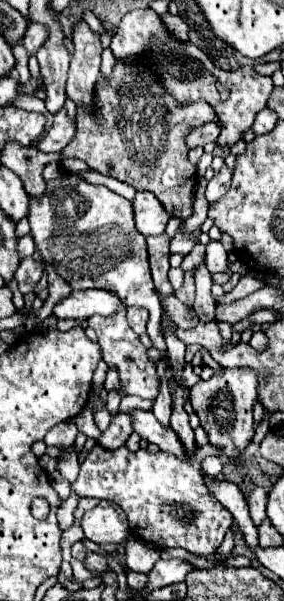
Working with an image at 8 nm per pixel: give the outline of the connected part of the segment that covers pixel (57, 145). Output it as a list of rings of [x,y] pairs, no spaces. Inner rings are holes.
[[[64,108],[60,112],[56,112],[56,114],[52,114],[52,118],[54,120],[52,120],[50,130],[44,136],[36,138],[34,144],[30,144],[36,150],[42,150],[42,152],[60,152],[74,138],[76,124],[68,120]]]

